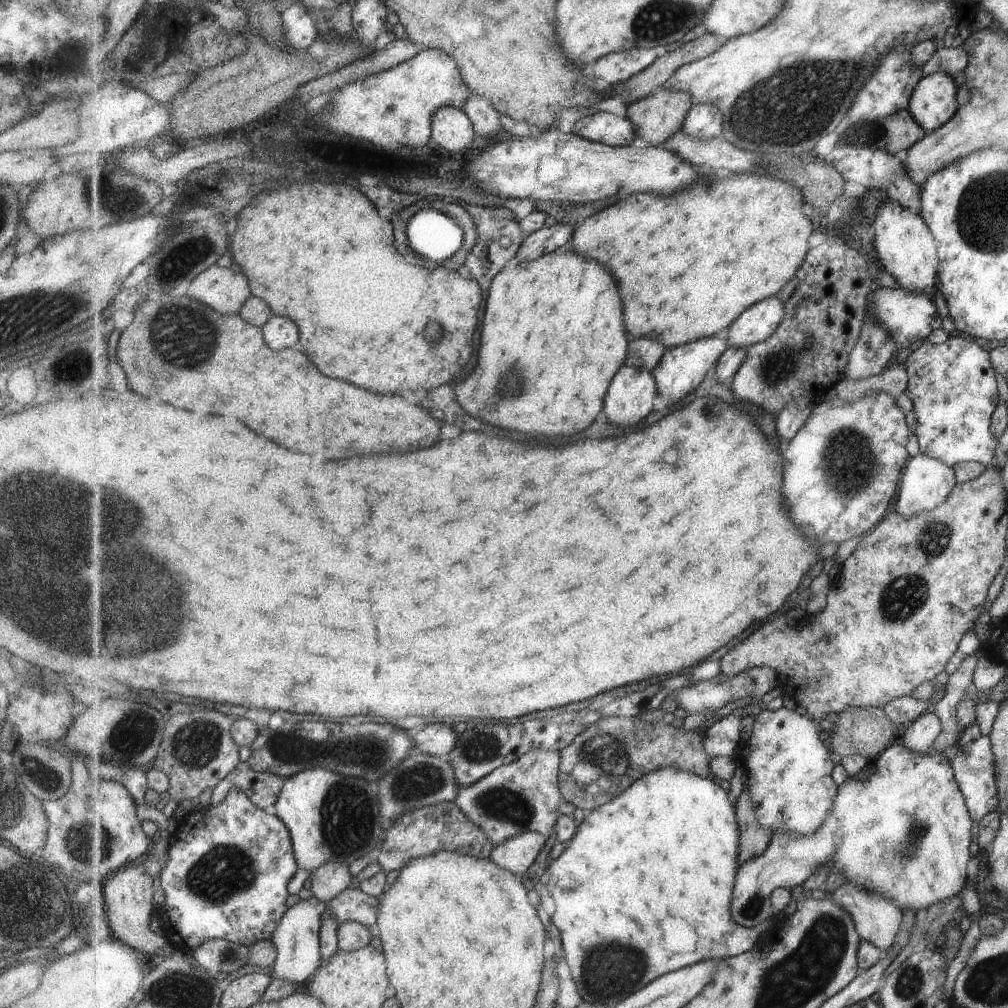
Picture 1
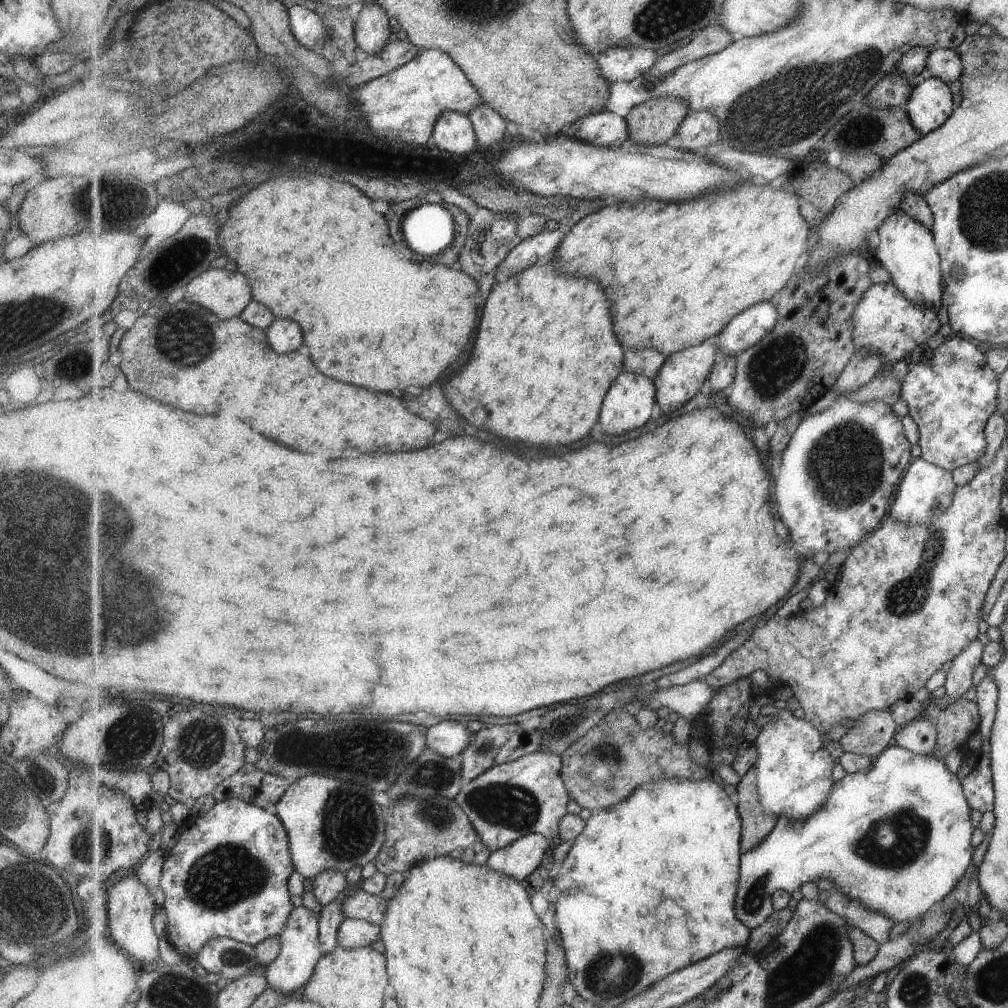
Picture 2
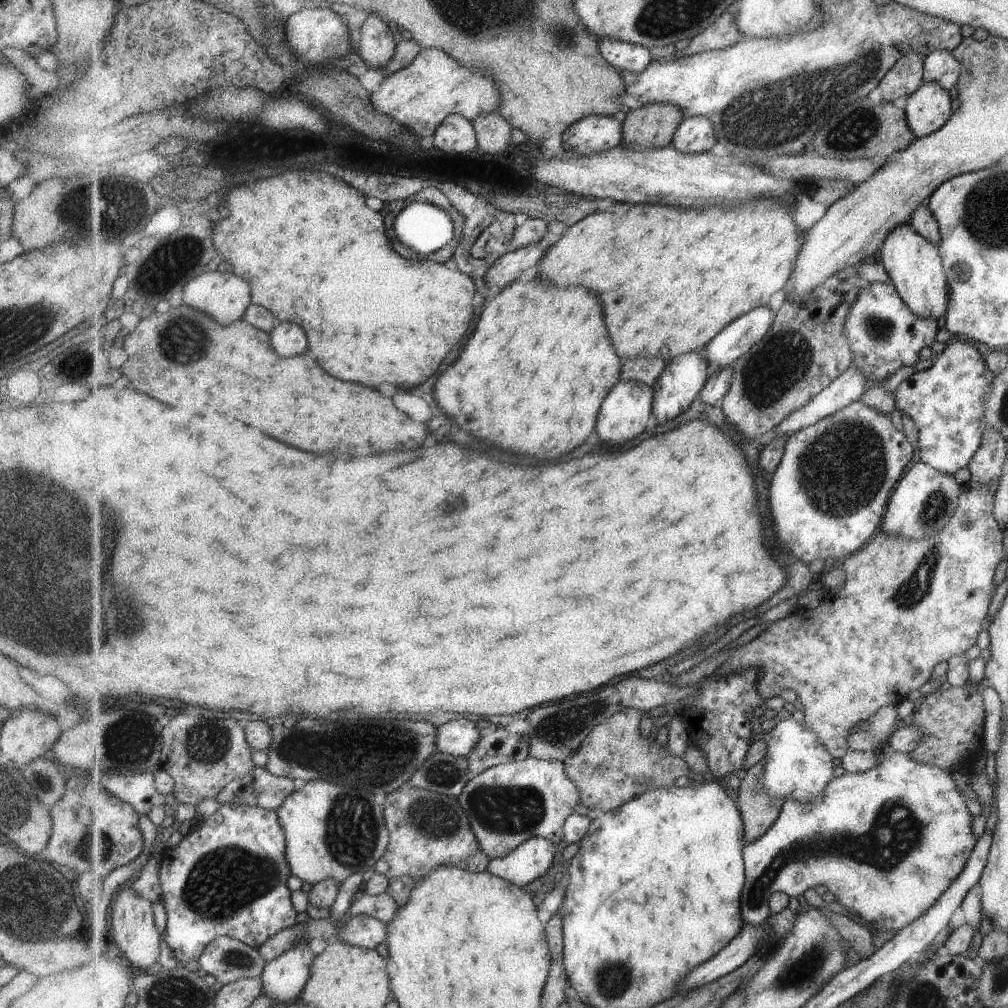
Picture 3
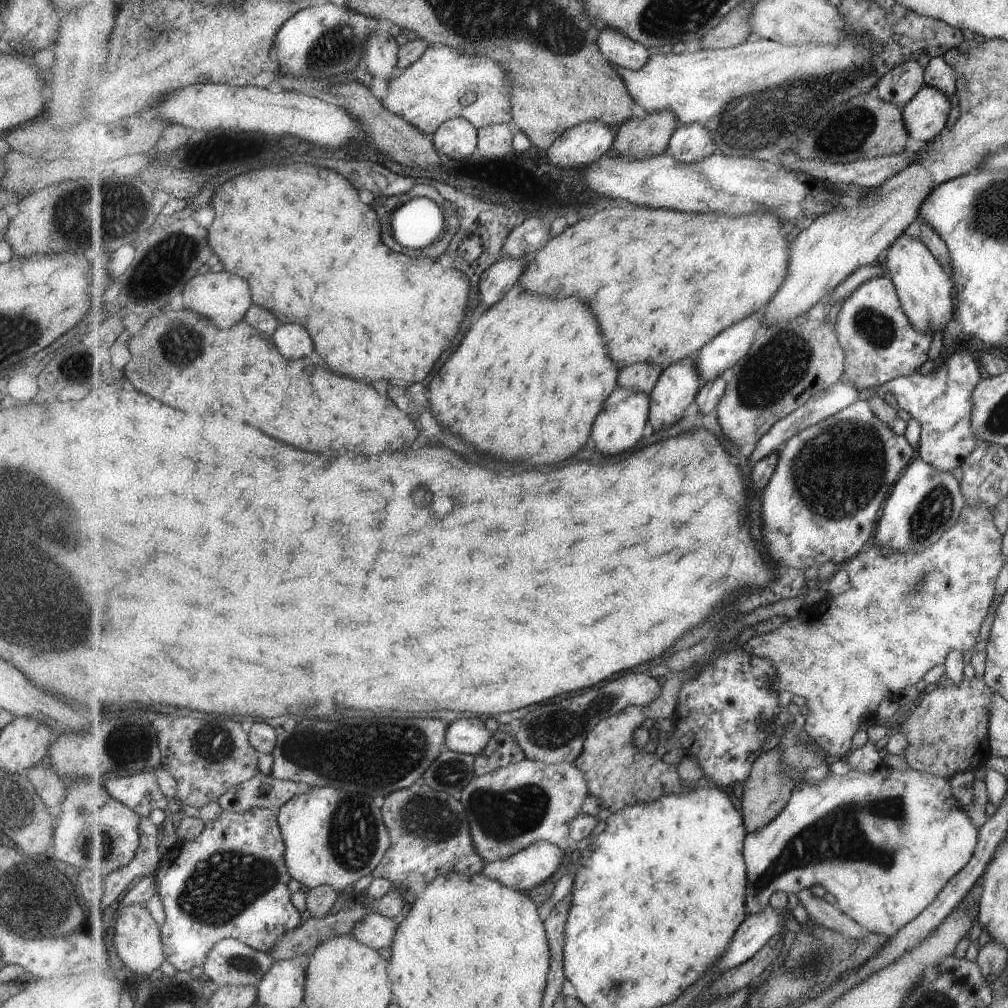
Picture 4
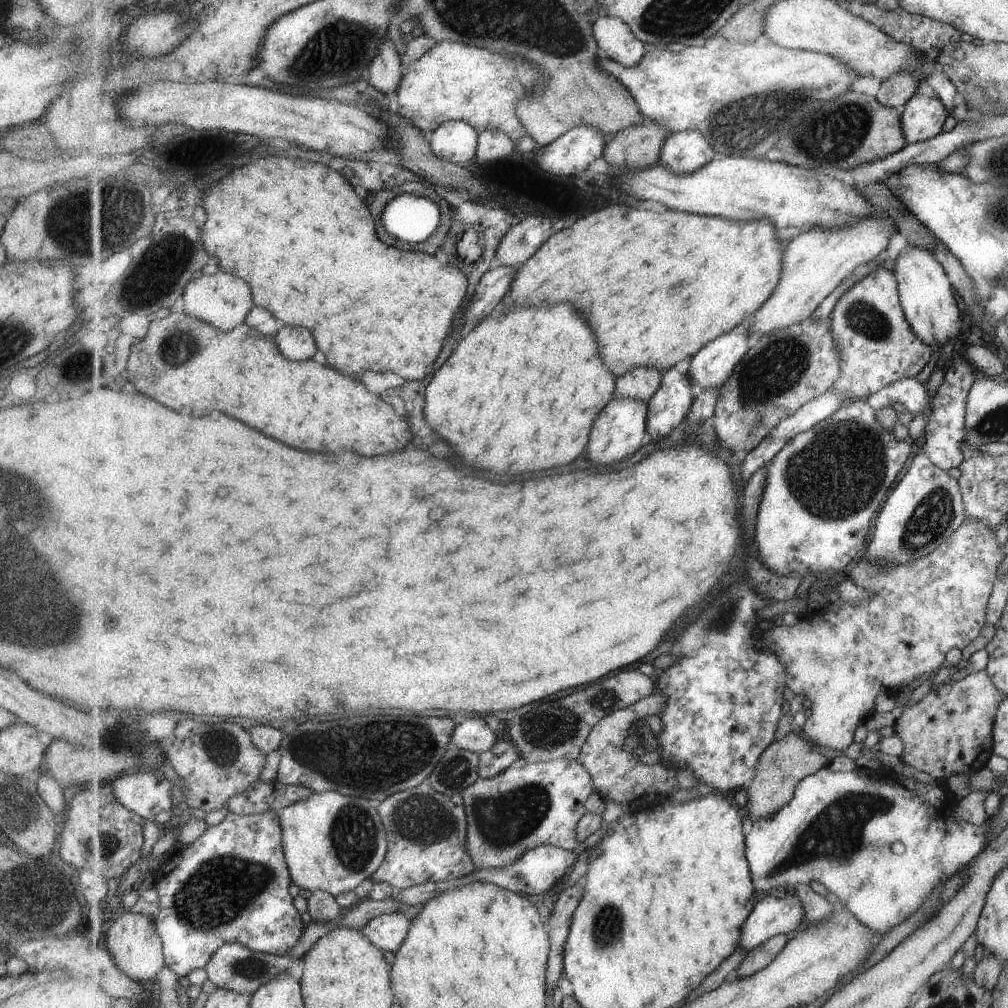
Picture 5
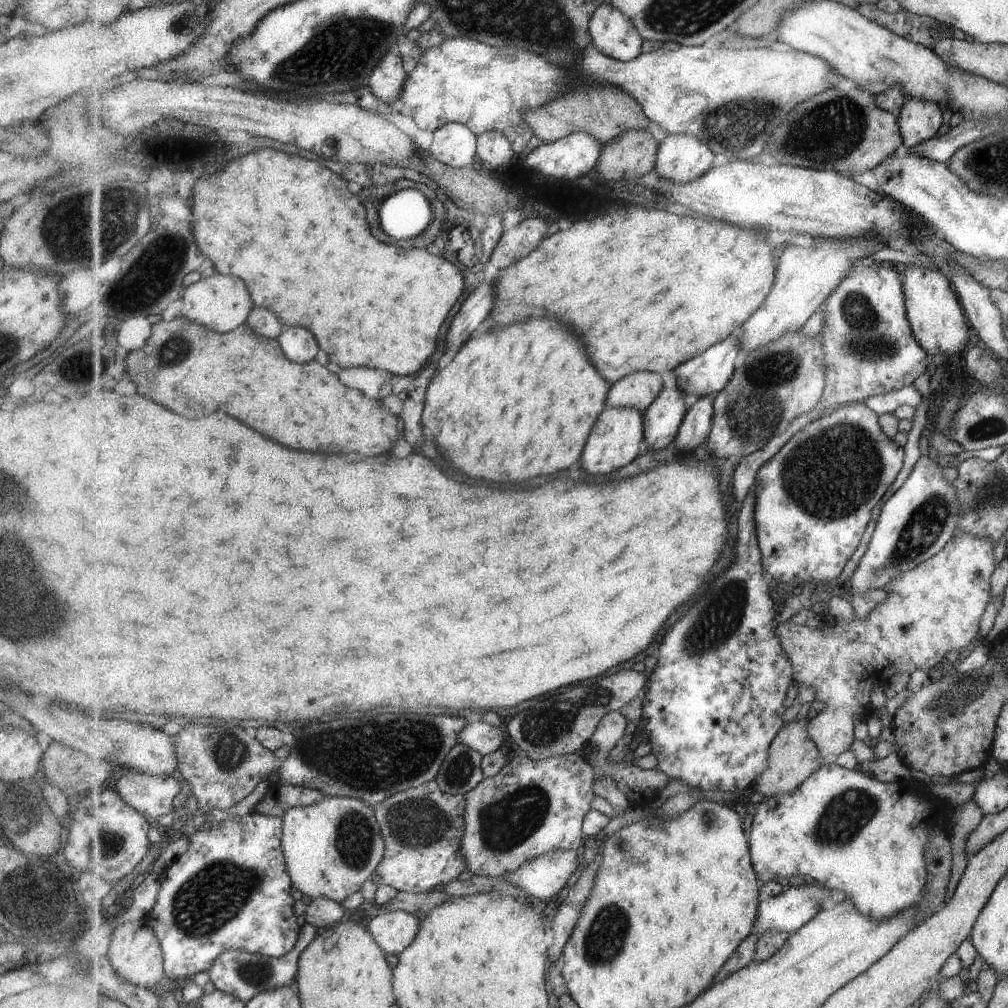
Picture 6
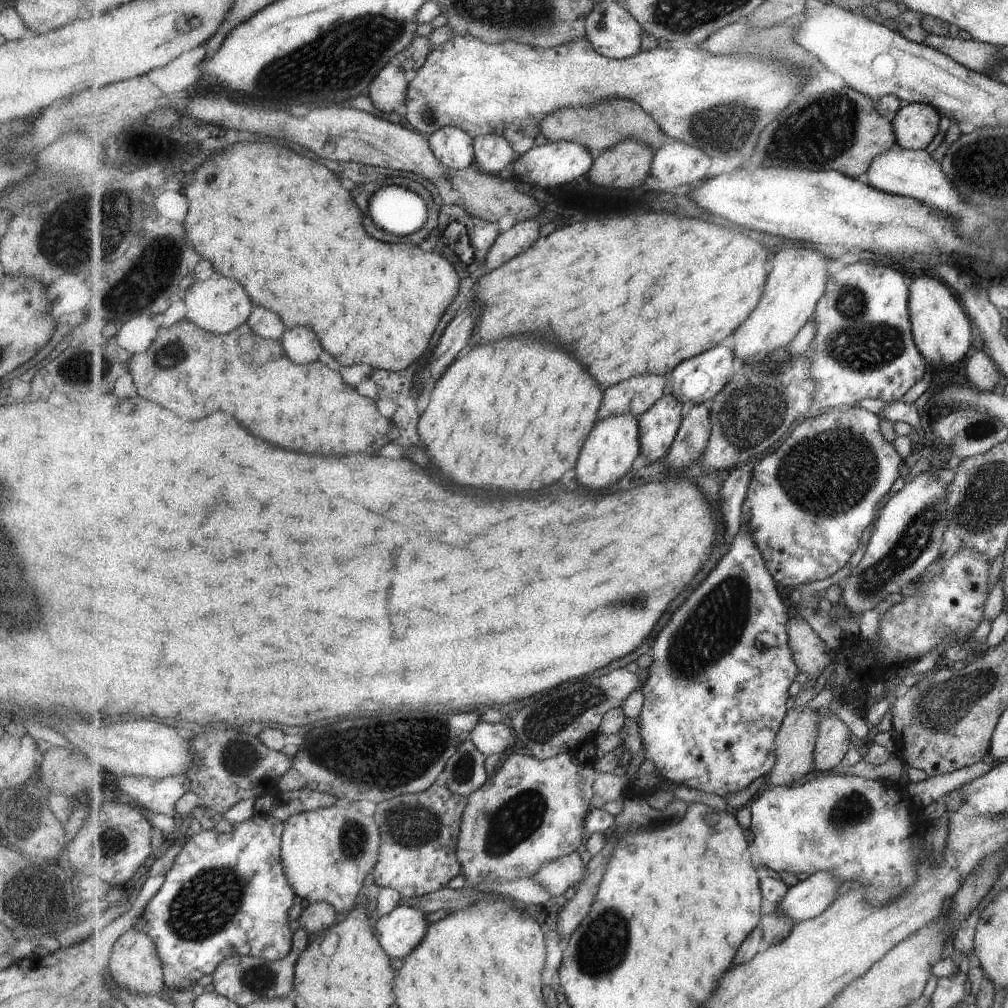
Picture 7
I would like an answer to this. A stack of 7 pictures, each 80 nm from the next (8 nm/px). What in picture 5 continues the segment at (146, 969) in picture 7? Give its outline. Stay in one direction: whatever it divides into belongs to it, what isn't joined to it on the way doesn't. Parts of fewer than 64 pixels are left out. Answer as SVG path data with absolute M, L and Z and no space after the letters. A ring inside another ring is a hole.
M117 907L106 915L105 932L107 949L125 975L146 986L159 978L163 967L166 966L166 954L163 939L152 917L131 913L126 908Z

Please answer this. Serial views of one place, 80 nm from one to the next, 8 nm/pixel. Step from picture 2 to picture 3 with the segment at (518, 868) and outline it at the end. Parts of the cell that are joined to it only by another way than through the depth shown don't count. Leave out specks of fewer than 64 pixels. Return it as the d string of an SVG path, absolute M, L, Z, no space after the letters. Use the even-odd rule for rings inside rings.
M533 837L504 857L491 859L487 871L517 886L527 886L547 874L553 866L555 854L557 845L552 840Z

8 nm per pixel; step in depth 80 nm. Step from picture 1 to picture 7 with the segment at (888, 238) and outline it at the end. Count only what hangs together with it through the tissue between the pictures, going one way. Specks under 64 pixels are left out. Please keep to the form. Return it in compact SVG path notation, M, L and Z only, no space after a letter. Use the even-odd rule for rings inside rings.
M925 275L913 278L910 284L910 329L915 346L927 358L930 368L943 369L965 356L971 346L971 328L951 290L943 282Z

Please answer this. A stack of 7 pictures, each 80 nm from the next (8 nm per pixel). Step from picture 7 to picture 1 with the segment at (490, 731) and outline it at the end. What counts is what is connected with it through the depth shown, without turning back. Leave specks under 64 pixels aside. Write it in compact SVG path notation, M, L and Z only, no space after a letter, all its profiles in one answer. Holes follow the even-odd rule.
M450 722L433 723L425 728L412 730L415 732L416 748L419 752L426 752L437 756L449 756L457 746L460 734L451 728Z

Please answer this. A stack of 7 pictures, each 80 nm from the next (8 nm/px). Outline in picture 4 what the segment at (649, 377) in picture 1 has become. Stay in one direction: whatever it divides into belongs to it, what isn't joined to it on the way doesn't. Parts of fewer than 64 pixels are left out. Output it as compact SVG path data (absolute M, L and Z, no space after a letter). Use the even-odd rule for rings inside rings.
M621 387L615 389L593 425L593 440L597 442L597 448L611 456L635 448L643 438L643 430L647 422L650 422L650 412L651 397L647 393L638 393L634 389Z

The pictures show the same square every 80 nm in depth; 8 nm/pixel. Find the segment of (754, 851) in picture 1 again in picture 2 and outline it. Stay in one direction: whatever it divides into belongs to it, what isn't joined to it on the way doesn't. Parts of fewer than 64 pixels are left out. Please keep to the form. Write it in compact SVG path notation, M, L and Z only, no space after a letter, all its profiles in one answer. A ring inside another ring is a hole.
M755 765L737 786L737 808L742 816L742 852L753 850L772 833L778 818L768 813L760 800L758 791L758 770Z

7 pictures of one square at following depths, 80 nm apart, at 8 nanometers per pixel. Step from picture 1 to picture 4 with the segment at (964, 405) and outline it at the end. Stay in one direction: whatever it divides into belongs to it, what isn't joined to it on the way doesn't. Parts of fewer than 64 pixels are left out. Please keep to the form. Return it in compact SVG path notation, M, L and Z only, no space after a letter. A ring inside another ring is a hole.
M959 349L948 357L939 368L933 368L926 374L913 373L895 377L882 384L877 394L883 397L891 392L899 408L910 414L912 434L923 462L950 472L961 466L977 445L970 425L970 412L973 410L970 396L981 380L981 372L977 358L973 358L973 352Z

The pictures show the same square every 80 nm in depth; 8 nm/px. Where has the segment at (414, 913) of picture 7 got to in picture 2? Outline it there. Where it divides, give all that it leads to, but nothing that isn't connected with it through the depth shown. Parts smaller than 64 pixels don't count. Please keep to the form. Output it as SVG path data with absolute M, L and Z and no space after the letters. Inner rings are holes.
M349 917L338 930L337 941L350 949L371 947L379 940L382 940L382 926L367 919Z

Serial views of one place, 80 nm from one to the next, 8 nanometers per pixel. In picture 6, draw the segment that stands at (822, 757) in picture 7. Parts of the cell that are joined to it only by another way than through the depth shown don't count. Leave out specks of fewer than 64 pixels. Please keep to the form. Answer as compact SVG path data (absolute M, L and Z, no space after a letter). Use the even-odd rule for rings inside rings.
M959 533L950 538L949 541L943 545L943 548L935 553L933 557L927 561L923 561L921 565L917 565L914 569L911 569L907 573L903 573L901 577L896 579L893 583L890 583L885 590L888 592L889 600L884 601L883 604L874 608L865 620L859 620L857 616L853 622L845 624L845 620L840 618L834 618L832 620L826 619L820 630L809 630L806 626L794 624L792 621L784 621L778 626L778 635L782 640L783 648L786 650L788 657L794 664L794 680L795 685L801 683L815 688L815 699L826 704L826 707L817 712L817 715L811 718L808 722L808 731L810 732L811 738L815 739L817 746L819 747L820 753L827 762L834 761L840 754L847 752L851 748L851 744L855 742L855 728L853 728L853 718L855 714L857 716L865 718L871 710L872 692L876 688L885 688L887 682L901 672L907 672L911 674L915 670L921 669L926 671L937 664L943 663L943 658L947 652L965 647L965 644L970 644L971 640L975 638L975 632L979 628L979 616L983 614L983 608L989 600L989 576L993 570L995 570L995 564L992 555L992 548L994 543L988 537L972 537L967 533Z

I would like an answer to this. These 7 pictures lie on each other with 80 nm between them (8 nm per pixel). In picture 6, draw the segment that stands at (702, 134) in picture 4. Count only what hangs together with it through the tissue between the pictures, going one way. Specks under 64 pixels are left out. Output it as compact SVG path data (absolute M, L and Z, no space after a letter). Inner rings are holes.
M670 135L660 146L655 173L676 183L690 183L714 166L715 152L693 135Z

